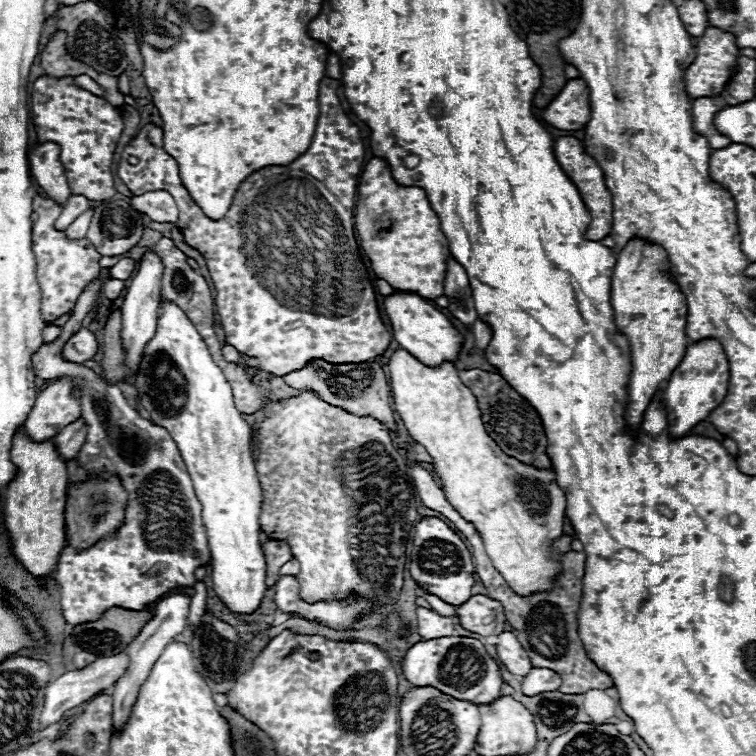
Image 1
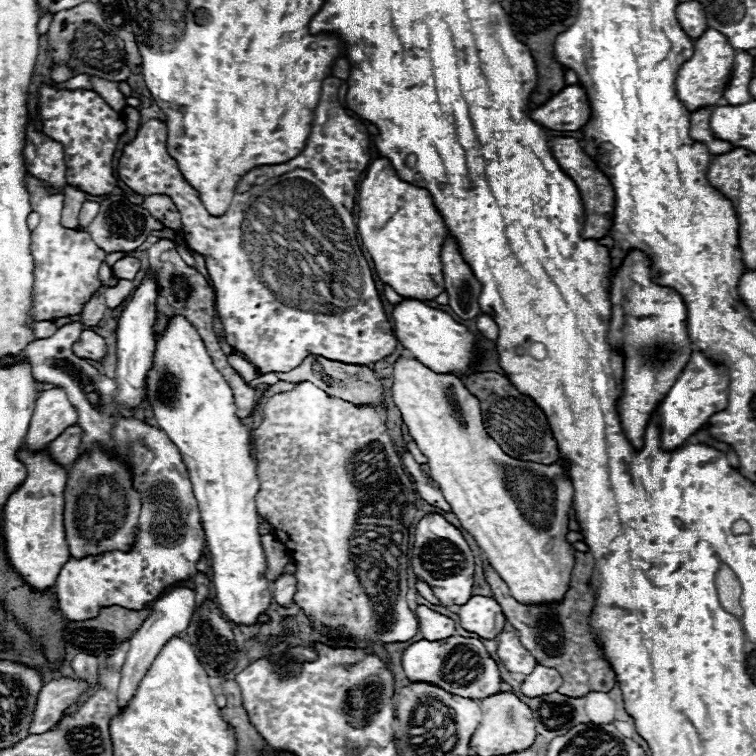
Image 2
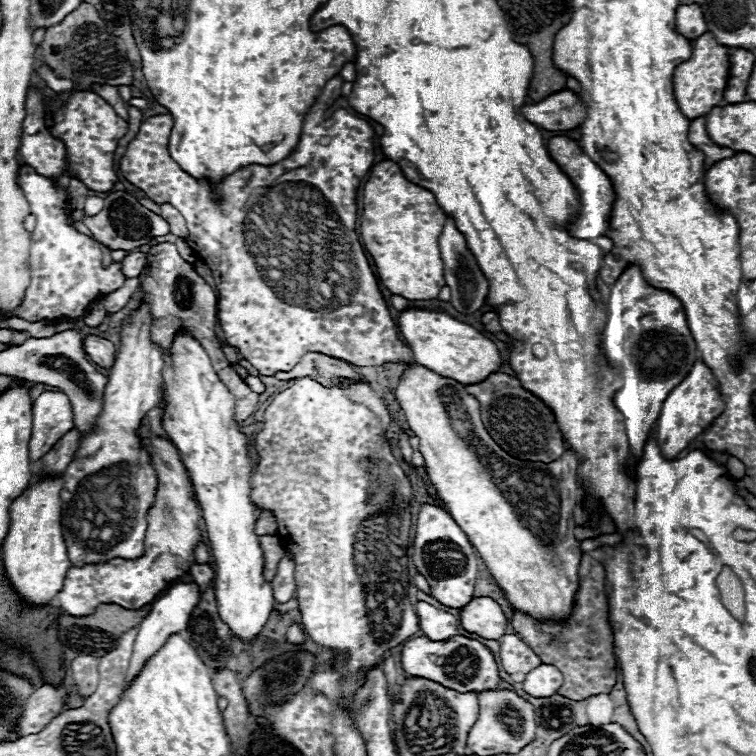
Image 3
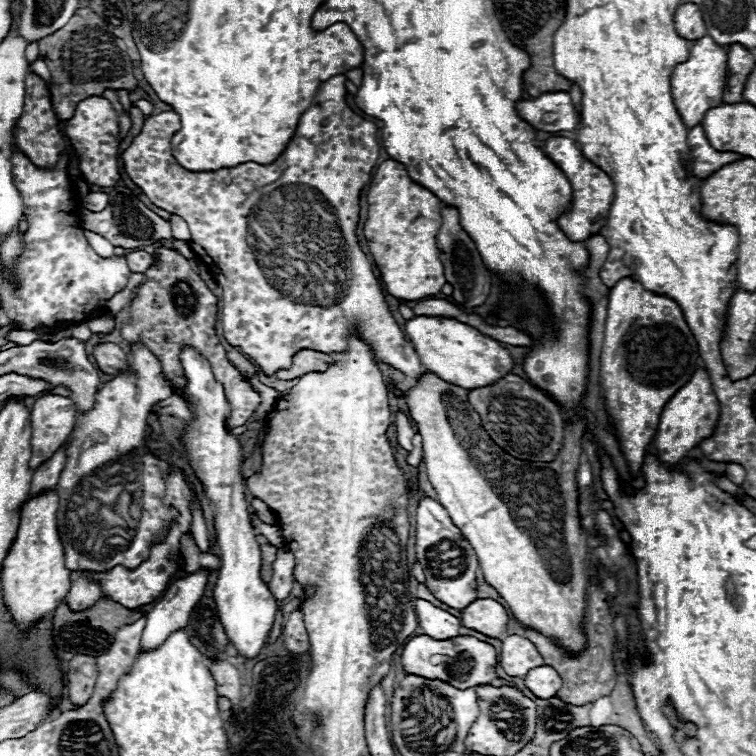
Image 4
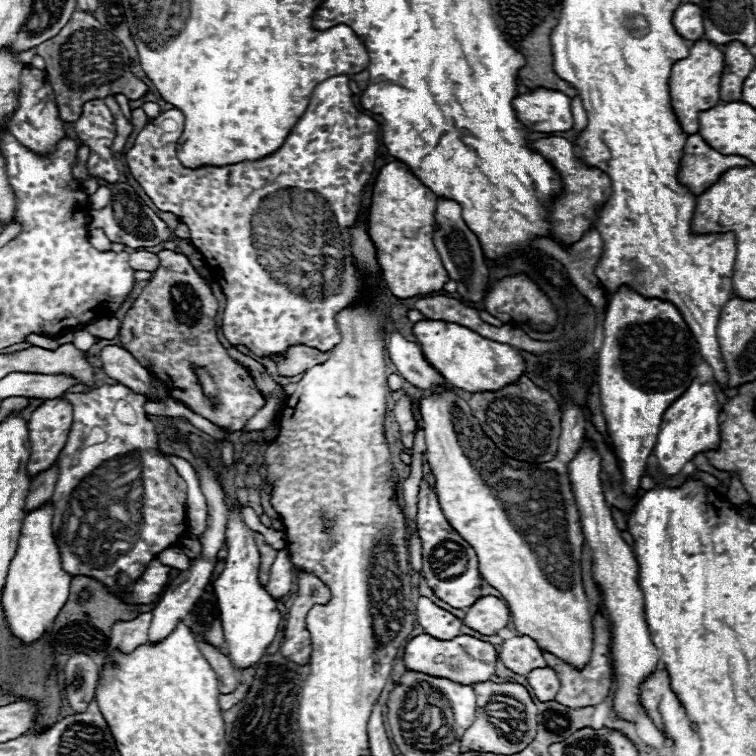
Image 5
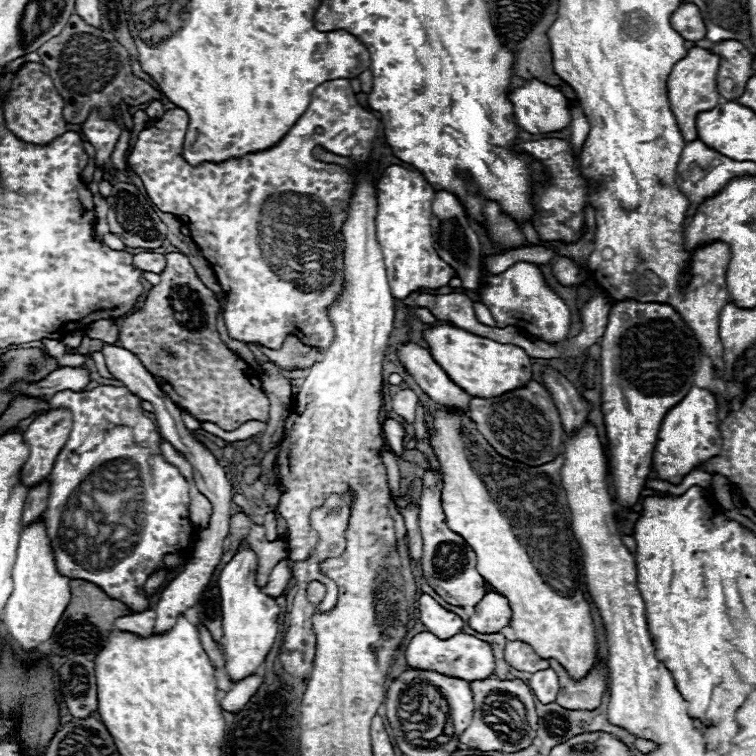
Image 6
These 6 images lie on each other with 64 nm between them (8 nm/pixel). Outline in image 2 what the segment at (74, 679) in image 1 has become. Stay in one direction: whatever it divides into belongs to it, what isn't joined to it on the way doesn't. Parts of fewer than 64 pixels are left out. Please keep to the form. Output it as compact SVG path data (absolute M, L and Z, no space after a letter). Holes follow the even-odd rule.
M60 678L42 686L32 712L30 734L42 734L50 730L66 714L66 708L84 694L88 694L88 686L82 680Z

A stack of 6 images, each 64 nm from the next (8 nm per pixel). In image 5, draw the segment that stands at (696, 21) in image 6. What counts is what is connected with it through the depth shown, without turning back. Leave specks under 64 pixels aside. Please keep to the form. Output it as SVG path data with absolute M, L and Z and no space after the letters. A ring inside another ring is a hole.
M682 4L672 16L672 24L686 40L700 40L704 36L702 10L696 4Z

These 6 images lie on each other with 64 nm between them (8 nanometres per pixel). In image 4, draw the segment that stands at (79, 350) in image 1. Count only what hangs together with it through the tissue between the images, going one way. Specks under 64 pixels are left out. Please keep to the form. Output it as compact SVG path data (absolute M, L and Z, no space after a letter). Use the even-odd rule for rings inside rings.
M110 342L98 344L94 348L94 358L96 358L100 370L110 376L118 376L120 372L126 372L130 368L128 356L118 344L110 344Z

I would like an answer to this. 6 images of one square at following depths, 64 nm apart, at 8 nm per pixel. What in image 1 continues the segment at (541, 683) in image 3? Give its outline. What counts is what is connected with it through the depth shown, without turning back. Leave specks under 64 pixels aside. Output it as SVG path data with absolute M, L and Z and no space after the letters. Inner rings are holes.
M532 668L522 680L522 692L526 696L536 696L542 692L554 692L562 684L560 676L550 668Z

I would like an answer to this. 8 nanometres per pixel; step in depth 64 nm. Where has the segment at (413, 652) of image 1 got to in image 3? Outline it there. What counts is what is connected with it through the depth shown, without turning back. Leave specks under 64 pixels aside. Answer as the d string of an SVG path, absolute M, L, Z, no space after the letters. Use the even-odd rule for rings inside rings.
M426 636L412 638L402 648L402 668L410 676L440 682L442 686L458 690L458 692L496 690L500 682L498 666L496 666L492 650L484 646L482 642L466 638L466 636L452 636L440 642L434 642Z

